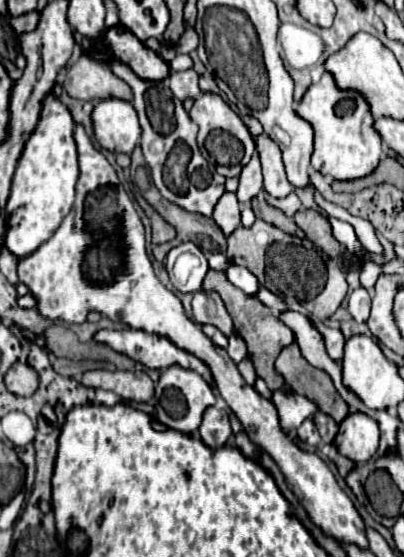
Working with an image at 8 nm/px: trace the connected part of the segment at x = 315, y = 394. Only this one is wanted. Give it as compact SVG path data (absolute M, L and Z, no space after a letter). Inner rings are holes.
M295 342L283 348L283 354L279 356L279 362L277 362L277 372L283 376L285 384L293 392L303 394L305 398L315 402L317 408L323 414L329 414L337 424L341 424L347 418L349 408L339 396L339 392L335 390L331 378L327 378L323 370L315 370L299 354L299 348L295 346Z

